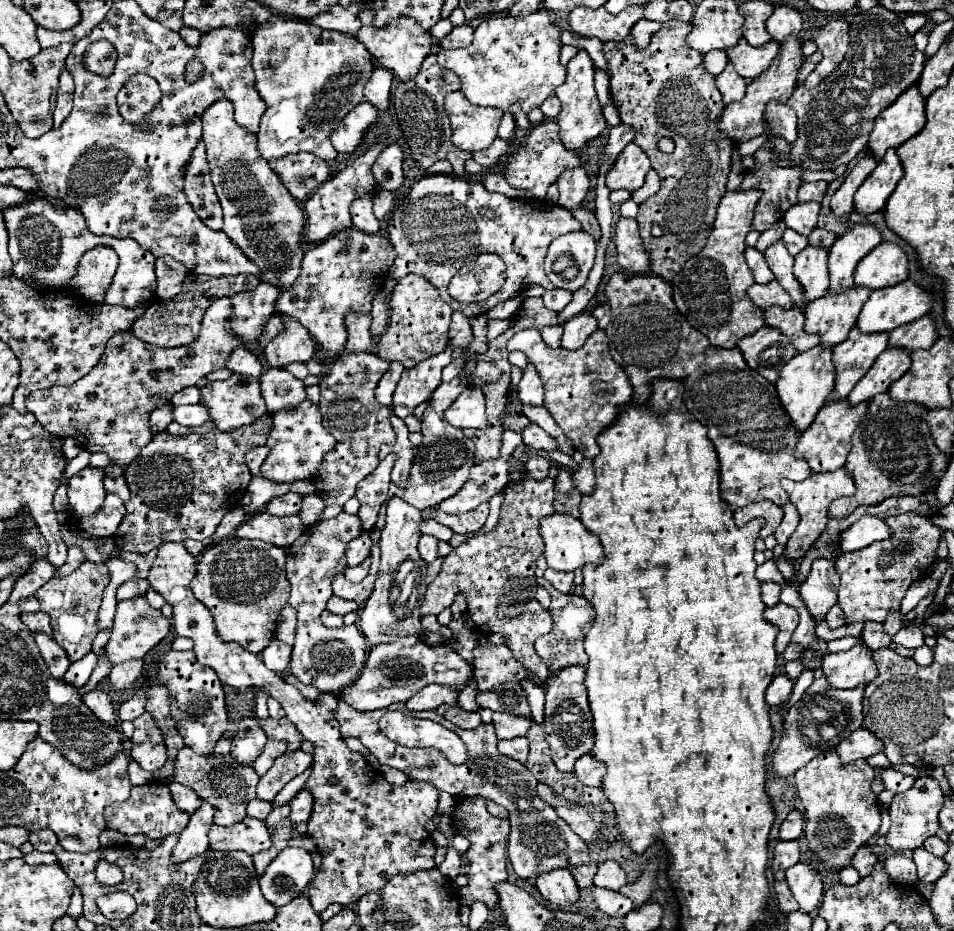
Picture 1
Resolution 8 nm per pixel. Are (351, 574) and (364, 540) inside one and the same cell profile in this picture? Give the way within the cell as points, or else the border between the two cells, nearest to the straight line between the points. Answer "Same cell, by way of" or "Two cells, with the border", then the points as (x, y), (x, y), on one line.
Two cells, with the border (347, 566), (357, 567), (358, 565), (360, 565), (360, 563), (363, 563), (370, 556)

